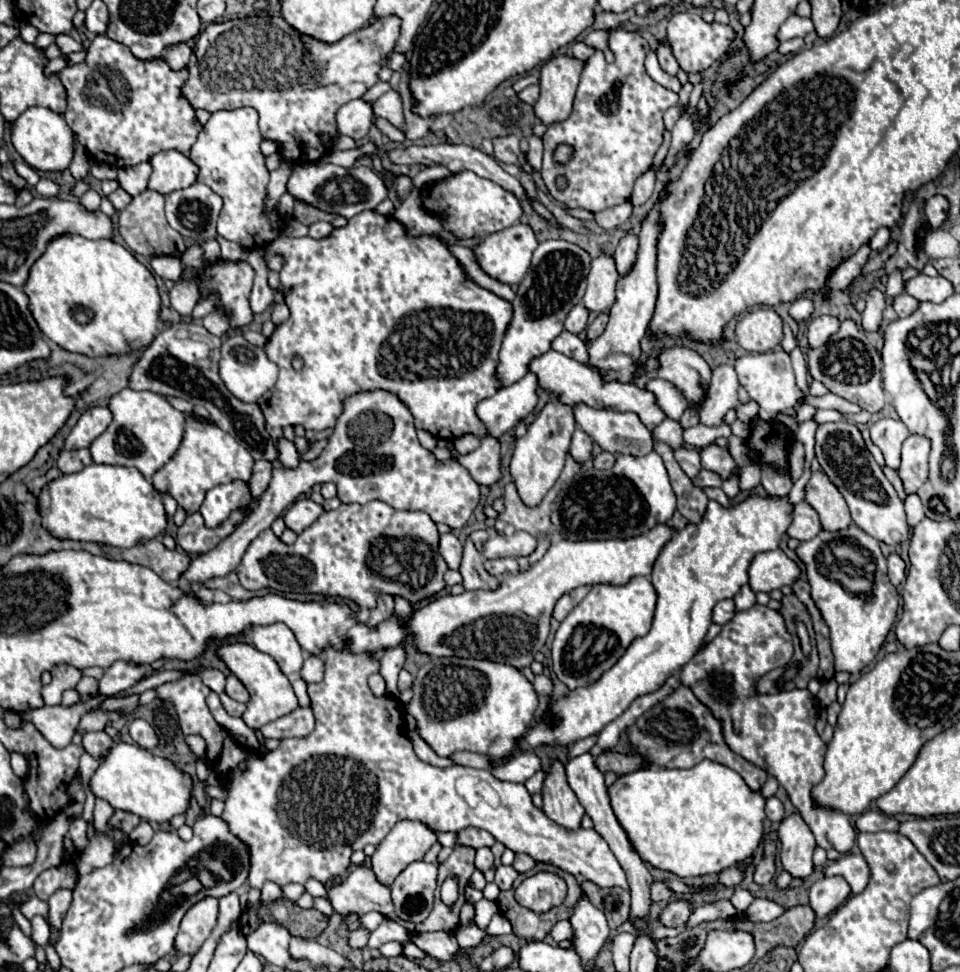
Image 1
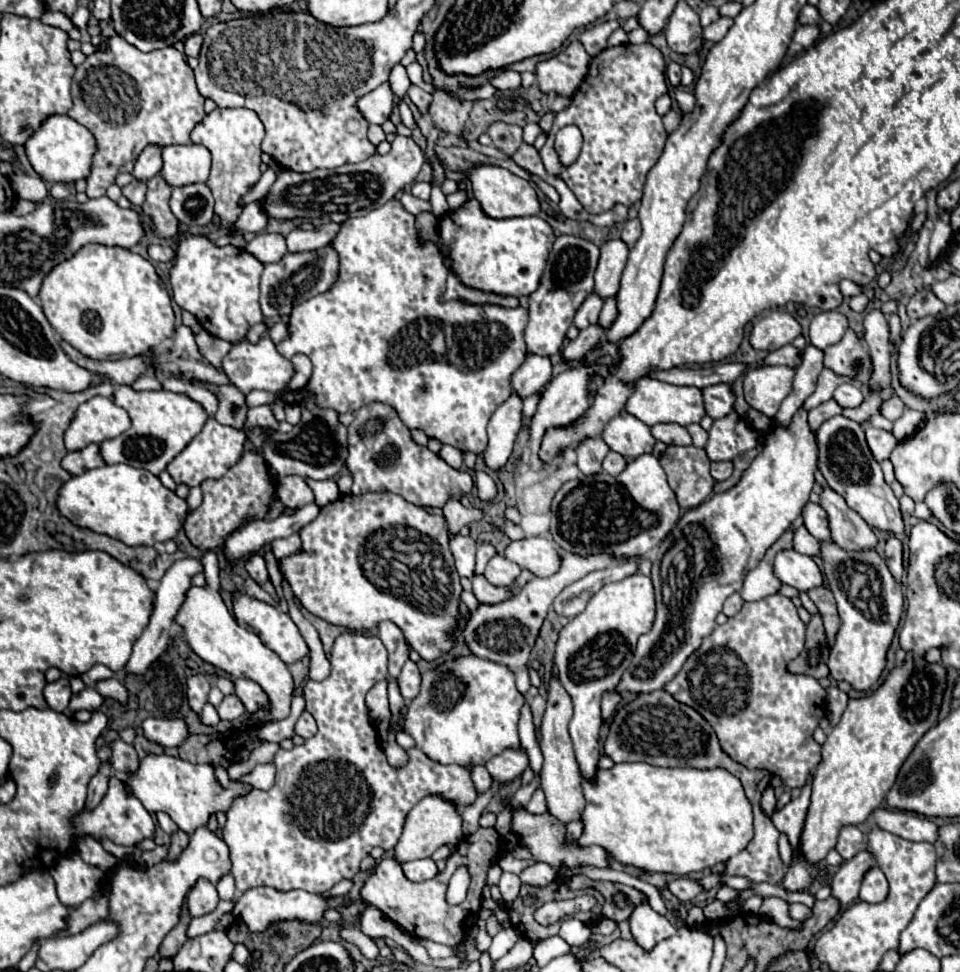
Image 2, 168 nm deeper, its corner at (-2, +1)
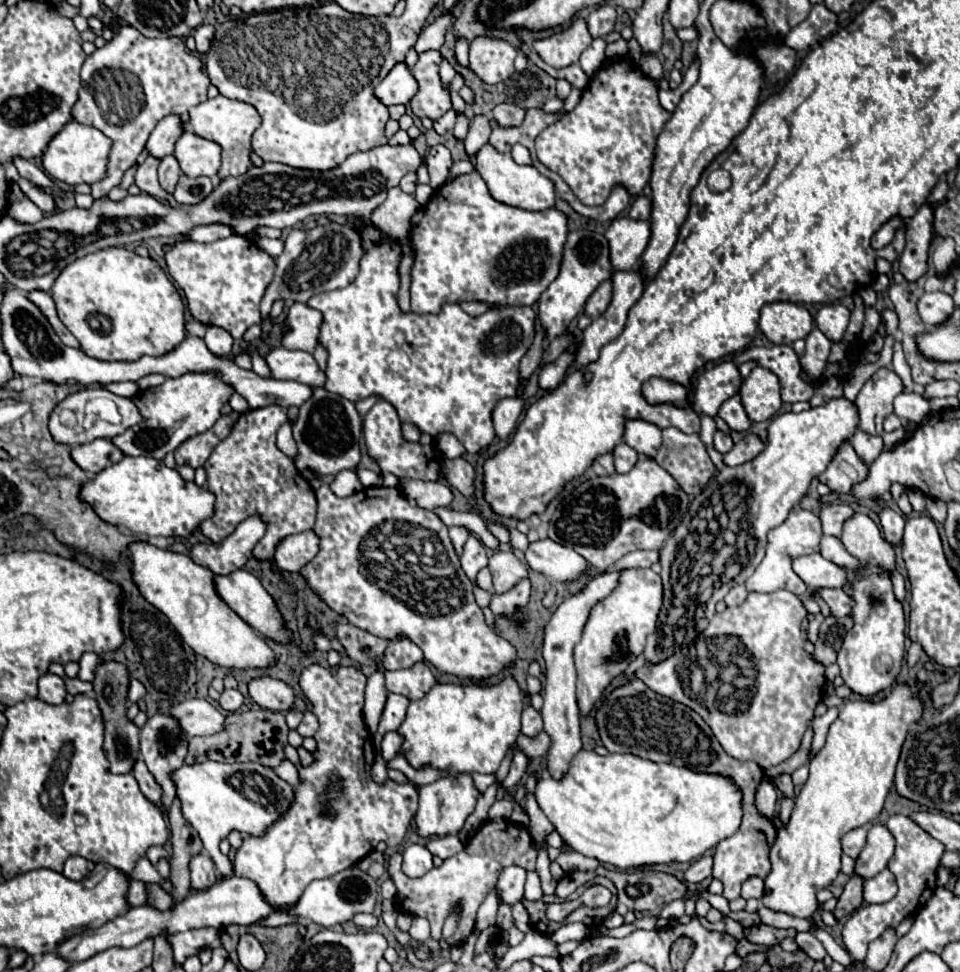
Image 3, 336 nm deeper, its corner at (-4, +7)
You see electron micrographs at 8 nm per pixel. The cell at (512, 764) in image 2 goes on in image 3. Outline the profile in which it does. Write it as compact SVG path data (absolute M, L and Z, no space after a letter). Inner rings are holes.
M542 731L534 739L530 739L526 735L518 735L518 741L516 741L514 747L522 749L526 753L526 757L530 757L530 759L538 759L538 757L544 757L548 753L548 749L550 749L550 737L548 737L546 731Z

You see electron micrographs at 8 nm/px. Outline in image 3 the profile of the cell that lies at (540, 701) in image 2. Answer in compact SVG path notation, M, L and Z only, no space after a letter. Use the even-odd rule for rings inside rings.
M528 705L522 711L522 733L526 737L536 737L540 731L542 731L542 715Z

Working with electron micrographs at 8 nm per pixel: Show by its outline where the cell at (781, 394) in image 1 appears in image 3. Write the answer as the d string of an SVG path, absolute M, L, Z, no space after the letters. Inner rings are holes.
M764 367L752 369L740 387L740 399L750 421L772 419L782 405L778 377Z

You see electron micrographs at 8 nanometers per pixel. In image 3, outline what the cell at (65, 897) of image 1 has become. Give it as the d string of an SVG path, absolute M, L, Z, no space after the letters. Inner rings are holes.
M74 855L74 857L70 857L70 859L64 863L64 877L72 879L72 881L80 881L80 879L84 879L92 869L94 869L94 863L92 863L92 861L88 861L88 859L80 857L80 855Z

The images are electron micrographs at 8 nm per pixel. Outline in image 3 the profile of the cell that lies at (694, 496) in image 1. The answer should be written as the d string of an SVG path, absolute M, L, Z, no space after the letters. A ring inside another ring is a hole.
M676 427L662 431L662 447L654 461L664 467L690 497L696 497L716 471L700 437L696 433L686 435Z

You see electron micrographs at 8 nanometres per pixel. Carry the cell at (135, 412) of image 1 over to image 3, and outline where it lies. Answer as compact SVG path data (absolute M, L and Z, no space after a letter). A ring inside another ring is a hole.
M184 373L178 379L168 377L160 387L140 391L134 397L136 407L146 419L140 425L130 427L126 433L116 435L112 441L124 451L124 455L146 455L154 459L164 459L166 453L174 451L186 439L208 431L220 417L220 409L230 401L234 389L222 381L216 373ZM164 433L164 443L162 443Z

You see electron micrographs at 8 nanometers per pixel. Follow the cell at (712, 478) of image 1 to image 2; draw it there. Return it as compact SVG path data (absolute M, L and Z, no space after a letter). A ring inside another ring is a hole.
M724 461L724 463L712 463L710 467L710 475L714 481L726 481L732 475L732 461Z

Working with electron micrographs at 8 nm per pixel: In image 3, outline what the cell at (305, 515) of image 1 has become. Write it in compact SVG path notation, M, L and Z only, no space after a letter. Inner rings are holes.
M250 517L220 543L196 543L190 549L190 557L194 563L208 567L216 575L228 575L244 567L264 531L266 525L260 521L260 517Z

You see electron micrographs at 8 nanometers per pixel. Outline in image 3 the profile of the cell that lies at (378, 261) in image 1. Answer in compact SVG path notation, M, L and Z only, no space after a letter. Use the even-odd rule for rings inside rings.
M376 227L362 231L364 257L356 281L344 289L314 295L308 305L322 311L324 321L318 341L328 349L326 389L350 401L362 401L370 395L380 395L394 405L402 423L416 425L422 433L436 437L438 433L452 433L468 453L478 453L494 439L492 409L496 401L514 397L518 391L518 367L534 339L536 313L532 307L500 307L490 309L480 317L470 317L460 305L444 305L438 315L402 313L396 303L398 293L398 263L400 247L388 241Z

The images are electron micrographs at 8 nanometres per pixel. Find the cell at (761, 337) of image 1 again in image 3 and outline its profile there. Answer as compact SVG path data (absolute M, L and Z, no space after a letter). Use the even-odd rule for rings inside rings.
M786 301L768 303L762 307L762 313L760 313L762 333L776 345L790 345L796 339L804 339L812 331L812 325L814 325L814 321L812 321L812 315L808 313L808 309L804 305L796 305L796 303L786 303Z

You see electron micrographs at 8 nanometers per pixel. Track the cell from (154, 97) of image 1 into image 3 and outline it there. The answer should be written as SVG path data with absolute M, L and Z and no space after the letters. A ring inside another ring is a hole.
M124 25L112 41L88 55L80 75L84 87L90 89L94 97L78 99L72 109L74 121L94 127L114 141L108 177L90 185L94 199L106 197L108 191L120 183L124 171L134 165L160 119L176 113L188 123L188 109L208 99L206 91L210 85L200 55L192 53L182 39L150 39L138 29L132 29L132 25Z

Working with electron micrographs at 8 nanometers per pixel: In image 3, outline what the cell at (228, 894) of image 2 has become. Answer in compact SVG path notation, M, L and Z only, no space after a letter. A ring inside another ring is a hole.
M206 761L196 765L184 765L174 771L176 793L182 801L182 813L190 825L198 831L204 853L212 857L216 869L222 877L232 875L228 857L218 849L220 841L228 837L230 831L240 831L246 835L264 835L272 821L278 821L292 805L294 787L280 779L272 767L260 763L218 763Z

